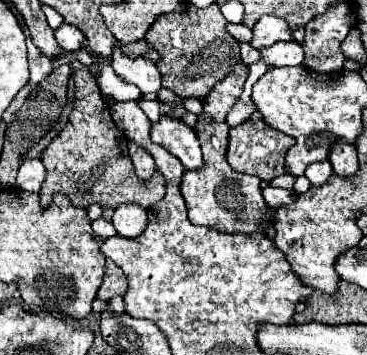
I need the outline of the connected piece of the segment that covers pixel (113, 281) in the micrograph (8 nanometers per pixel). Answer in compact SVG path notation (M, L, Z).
M107 260L105 278L103 278L103 284L101 284L99 292L97 292L97 298L107 302L117 294L123 296L127 292L127 288L129 288L129 284L127 284L125 274L121 272L121 268L117 268L117 264L113 264L113 260Z

